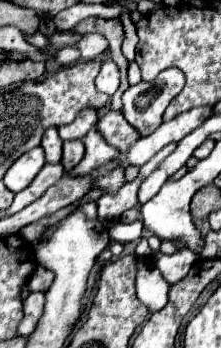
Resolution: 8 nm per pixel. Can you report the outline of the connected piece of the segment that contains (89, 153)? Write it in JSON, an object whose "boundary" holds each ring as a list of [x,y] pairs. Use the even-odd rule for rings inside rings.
{"boundary":[[[91,128],[91,132],[83,138],[83,144],[85,144],[85,156],[83,156],[83,160],[71,170],[71,174],[79,174],[79,176],[81,176],[81,174],[89,174],[91,170],[95,170],[95,168],[111,162],[111,160],[119,154],[117,148],[109,146],[109,144],[103,140],[103,136],[101,136],[101,132],[99,132],[97,128]]]}

